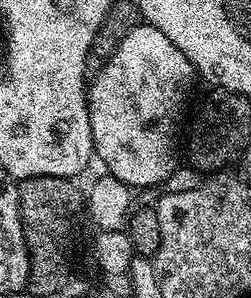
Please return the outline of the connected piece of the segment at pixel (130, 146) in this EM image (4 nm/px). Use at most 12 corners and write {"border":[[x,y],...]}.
{"border":[[142,24],[87,86],[93,148],[130,188],[177,166],[193,62]]}

